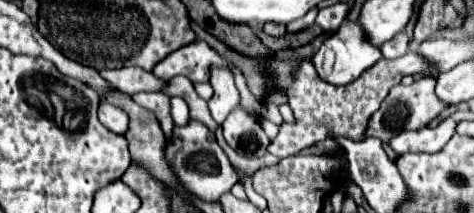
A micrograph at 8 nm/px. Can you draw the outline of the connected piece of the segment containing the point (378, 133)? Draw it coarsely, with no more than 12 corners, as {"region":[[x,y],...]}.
{"region":[[435,77],[395,85],[371,115],[365,139],[389,143],[445,109]]}

